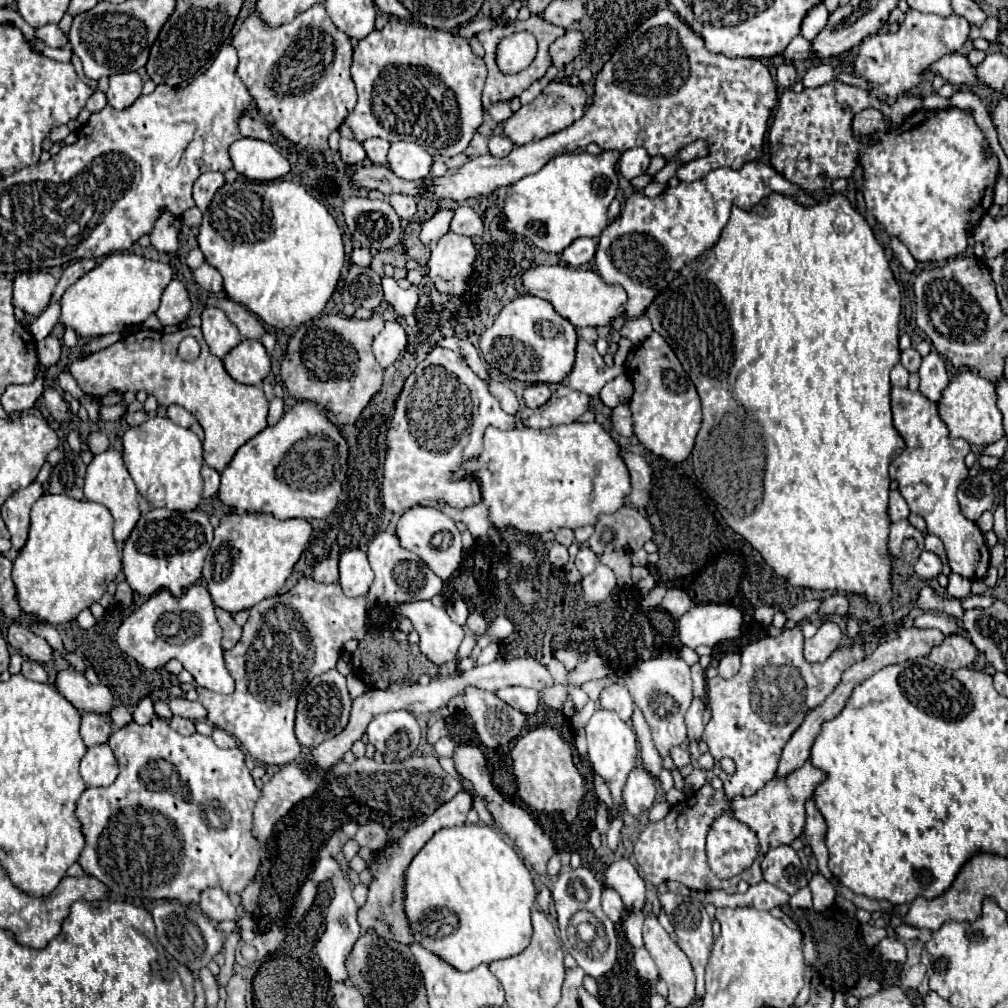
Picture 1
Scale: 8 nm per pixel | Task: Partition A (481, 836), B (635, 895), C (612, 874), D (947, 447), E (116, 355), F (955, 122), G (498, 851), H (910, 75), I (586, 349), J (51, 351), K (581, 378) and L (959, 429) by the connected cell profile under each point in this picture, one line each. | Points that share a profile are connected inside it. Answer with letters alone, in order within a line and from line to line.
A G
B C
D
E
F
H
I K
J
L

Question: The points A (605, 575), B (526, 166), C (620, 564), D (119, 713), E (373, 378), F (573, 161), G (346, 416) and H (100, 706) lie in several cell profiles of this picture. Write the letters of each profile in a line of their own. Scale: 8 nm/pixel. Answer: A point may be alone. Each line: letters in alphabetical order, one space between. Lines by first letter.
A
B
C
D
E G
F
H

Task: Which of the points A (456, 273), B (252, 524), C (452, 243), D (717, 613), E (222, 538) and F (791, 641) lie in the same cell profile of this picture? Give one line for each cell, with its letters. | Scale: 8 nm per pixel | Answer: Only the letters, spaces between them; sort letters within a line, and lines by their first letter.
A C
B E
D
F

